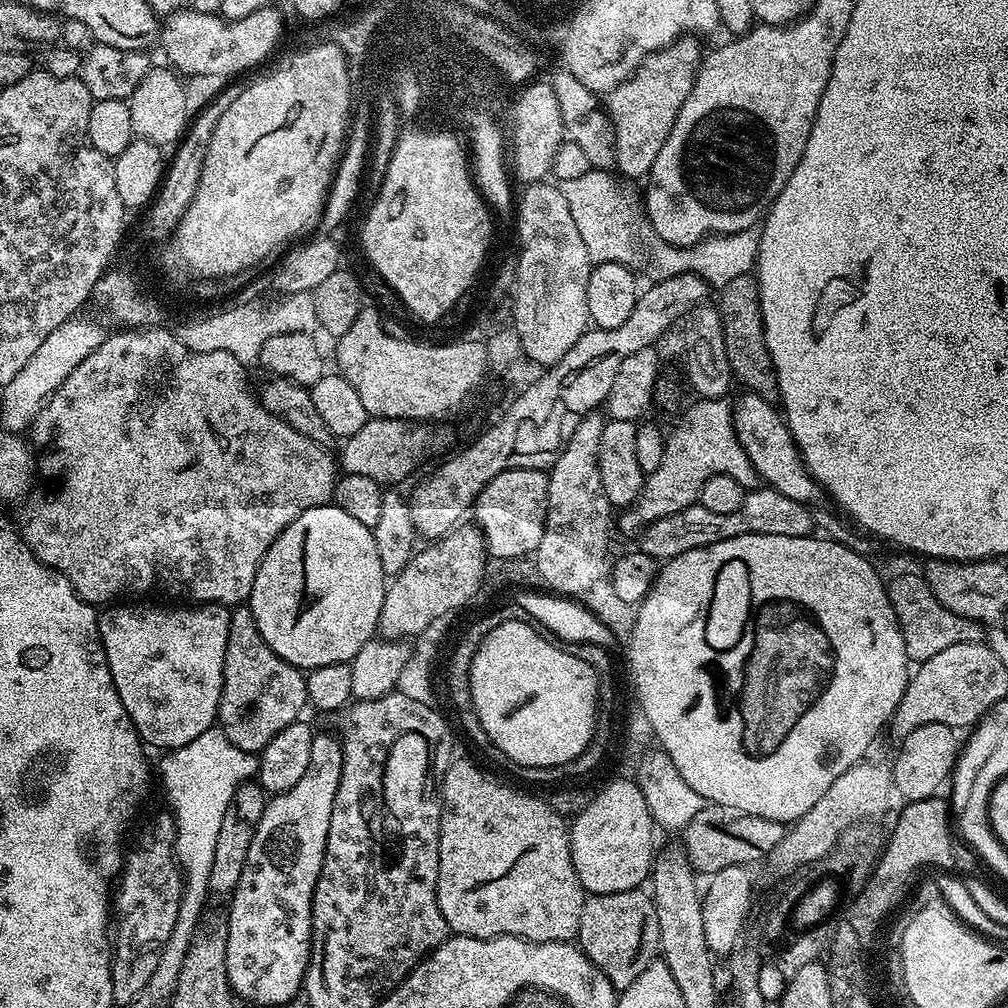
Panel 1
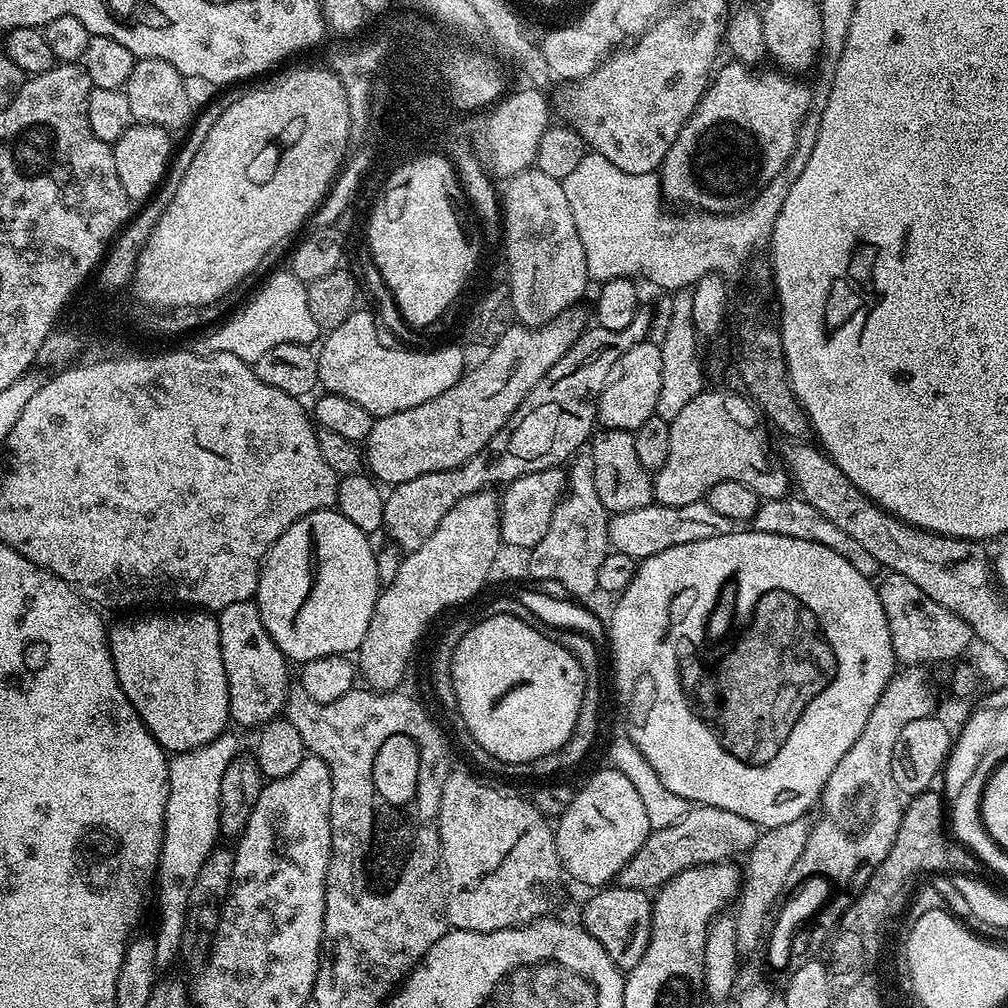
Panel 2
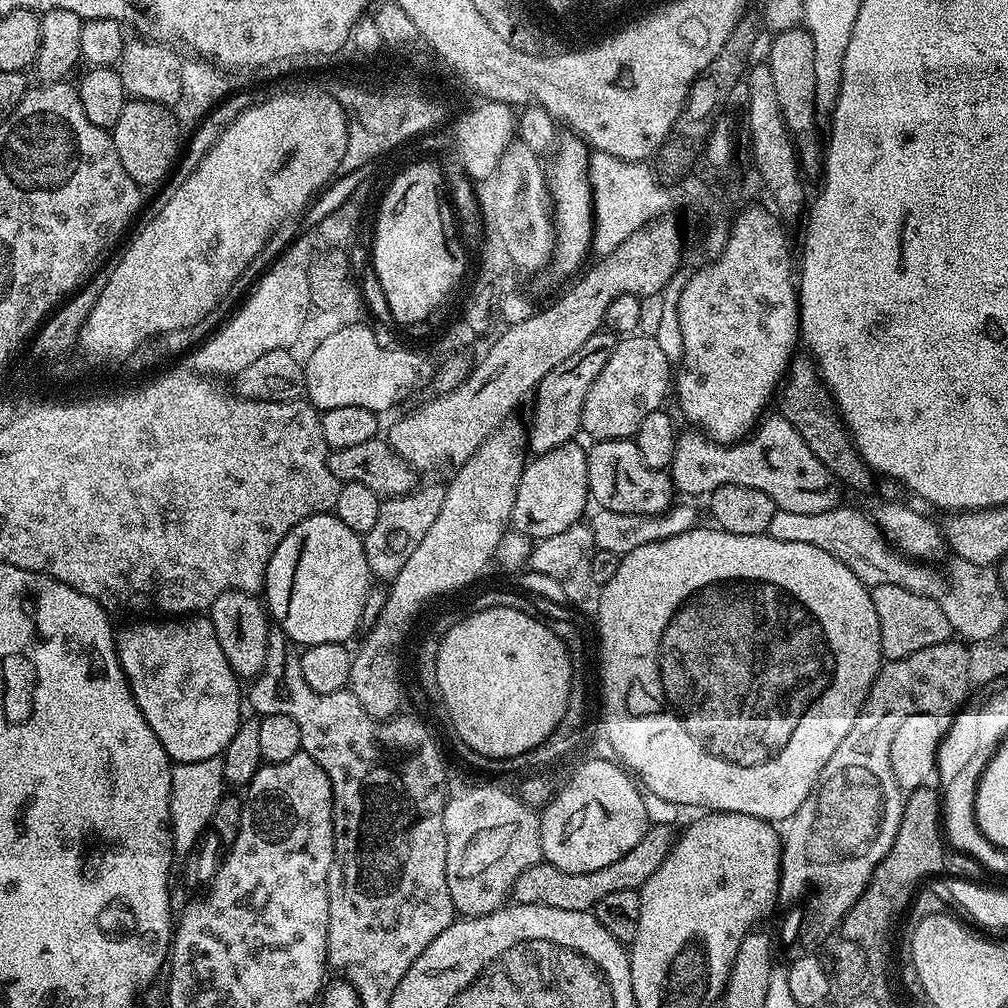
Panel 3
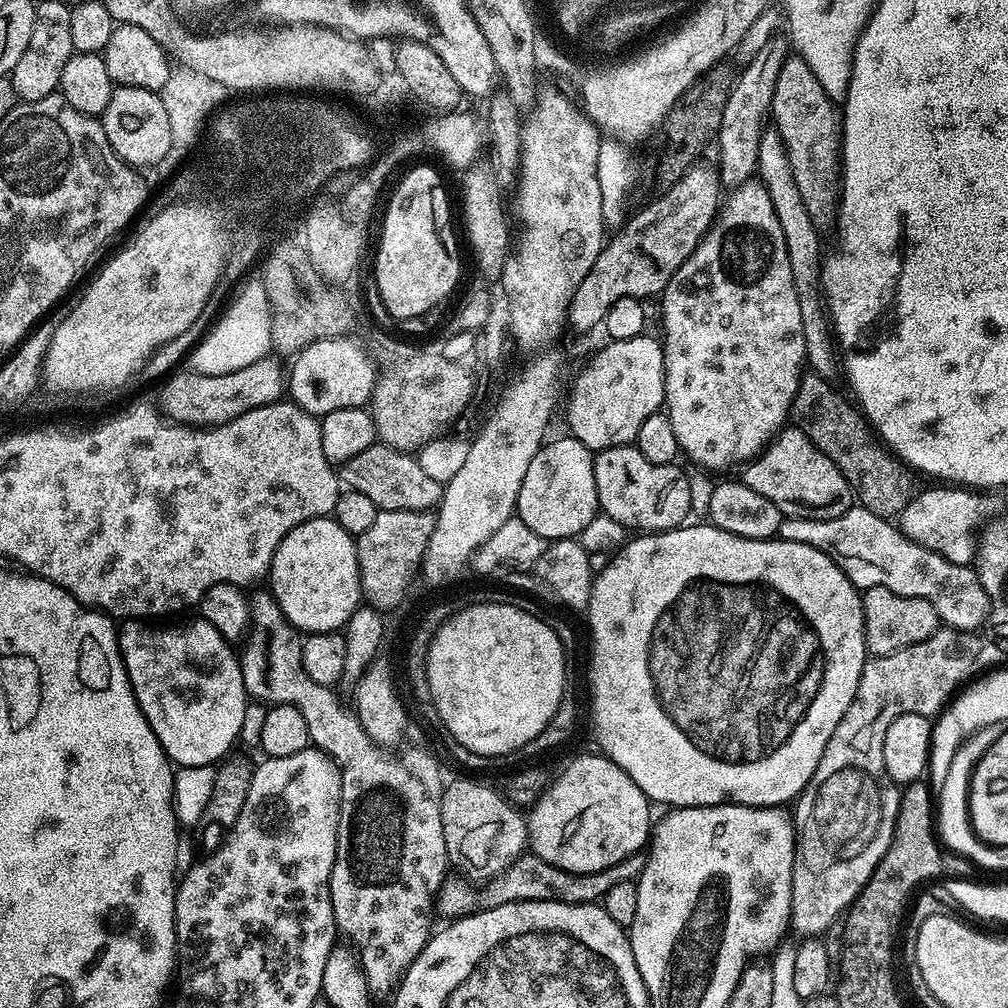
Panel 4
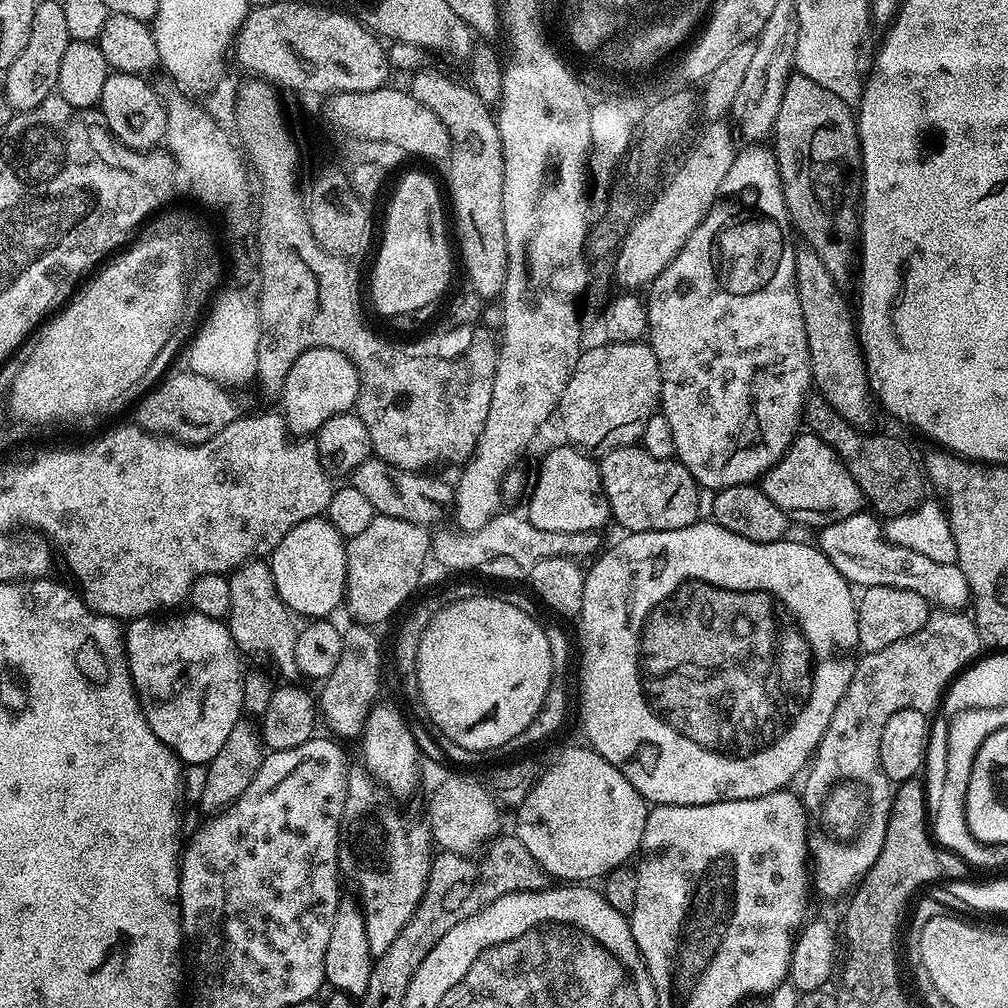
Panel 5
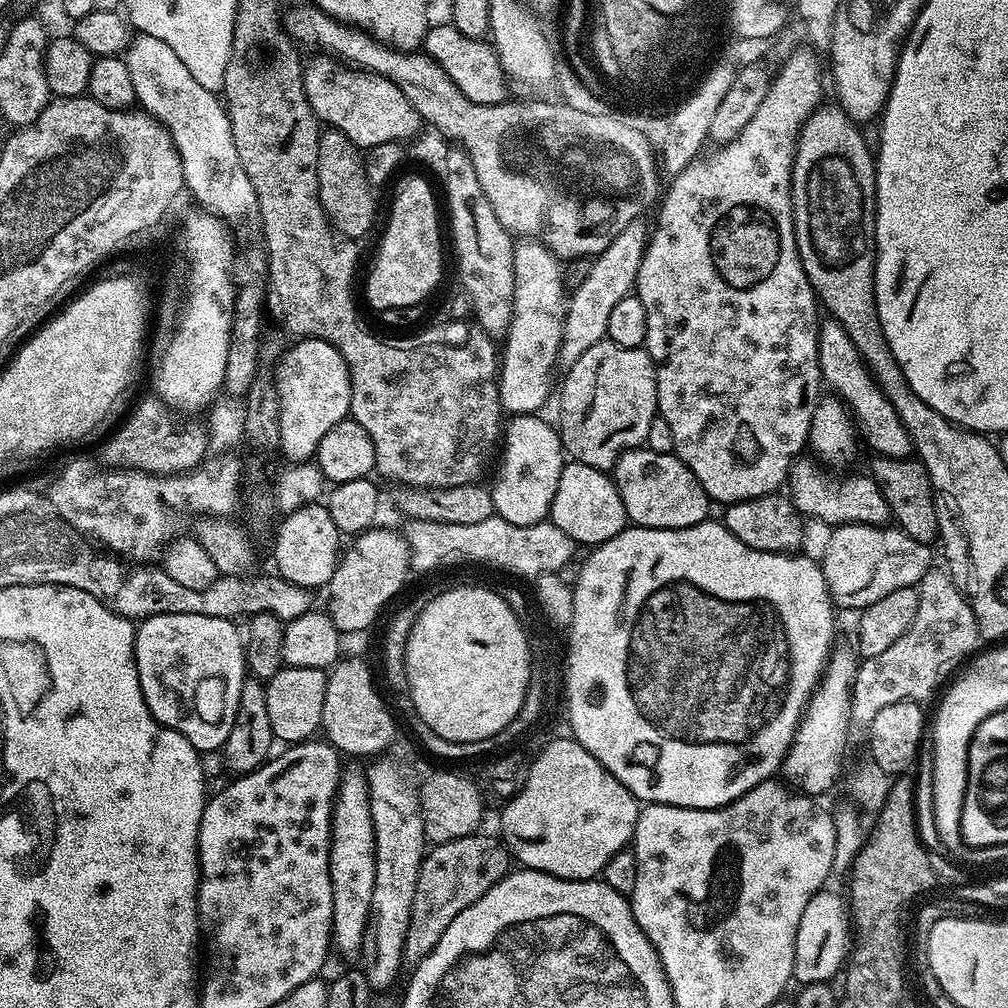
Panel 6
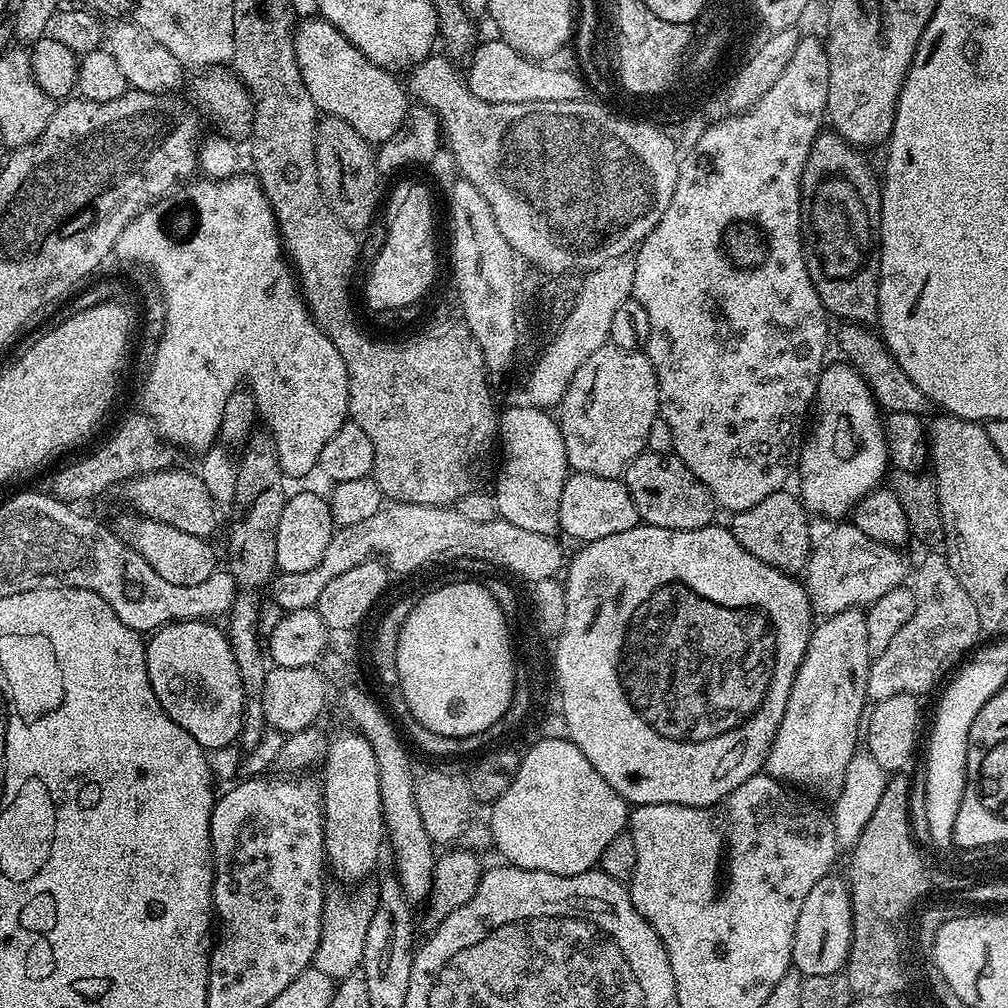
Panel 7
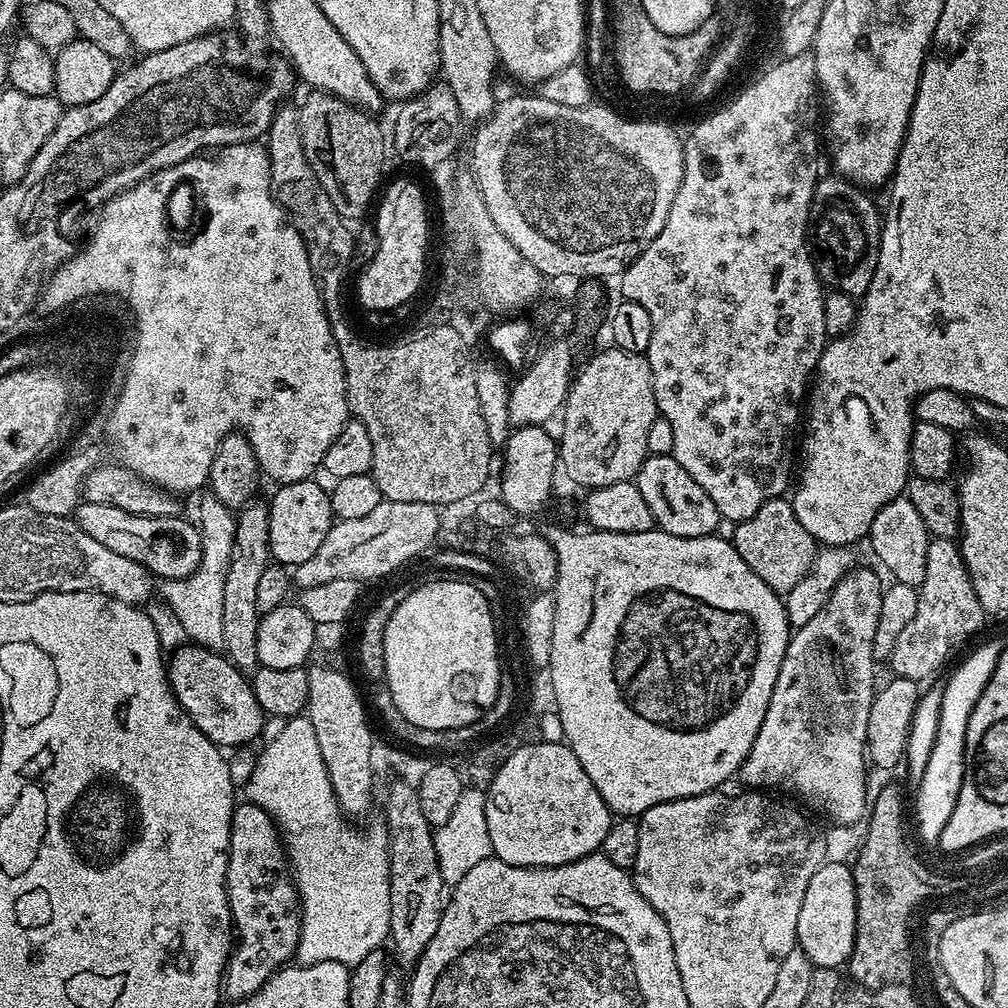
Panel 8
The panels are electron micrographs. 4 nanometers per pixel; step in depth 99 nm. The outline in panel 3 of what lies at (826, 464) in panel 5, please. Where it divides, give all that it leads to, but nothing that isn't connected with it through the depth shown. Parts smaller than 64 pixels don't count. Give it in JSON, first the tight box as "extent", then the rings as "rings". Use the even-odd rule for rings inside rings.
{"extent":[670,414,841,514],"rings":[[[779,414],[767,416],[765,415],[757,423],[751,435],[736,441],[735,444],[717,444],[715,440],[709,440],[699,430],[681,431],[676,437],[676,449],[670,469],[673,489],[679,495],[681,492],[684,495],[681,497],[684,498],[692,498],[688,496],[704,498],[711,494],[715,488],[721,488],[727,484],[750,486],[754,490],[762,490],[762,494],[766,494],[766,498],[774,501],[777,509],[791,510],[793,514],[822,514],[826,510],[837,507],[841,503],[841,489],[838,487],[836,477],[830,474],[830,470],[826,470],[826,466],[822,466],[822,462],[818,462],[818,458],[814,458],[814,450],[810,450],[810,446],[806,446],[806,442],[802,442],[798,430],[794,430],[790,426],[790,422],[786,422],[784,416]]]}

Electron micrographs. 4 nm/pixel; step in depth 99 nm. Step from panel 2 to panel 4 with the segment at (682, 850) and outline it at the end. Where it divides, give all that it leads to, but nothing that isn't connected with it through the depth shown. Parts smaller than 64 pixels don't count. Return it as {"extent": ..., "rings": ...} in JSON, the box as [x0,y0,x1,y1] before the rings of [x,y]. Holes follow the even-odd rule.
{"extent":[434,854,645,918],"rings":[[[522,854],[509,865],[505,872],[499,872],[491,880],[479,884],[463,875],[452,874],[445,879],[440,891],[436,893],[434,908],[437,913],[448,916],[444,918],[459,918],[472,916],[494,906],[502,906],[519,900],[553,900],[567,904],[595,904],[603,901],[606,890],[617,882],[636,880],[644,869],[645,857],[637,854],[628,856],[622,862],[610,866],[601,872],[567,872],[553,864],[547,864],[541,856]]]}

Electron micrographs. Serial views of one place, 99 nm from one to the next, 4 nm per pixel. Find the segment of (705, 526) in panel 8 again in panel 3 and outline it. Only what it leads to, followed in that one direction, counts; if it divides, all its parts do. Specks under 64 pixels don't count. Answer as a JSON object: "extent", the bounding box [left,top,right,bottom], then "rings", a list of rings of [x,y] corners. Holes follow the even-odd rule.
{"extent":[586,439,674,516],"rings":[[[631,439],[626,440],[597,440],[587,449],[586,474],[588,475],[588,494],[594,501],[596,508],[605,508],[607,512],[618,514],[642,514],[643,516],[657,516],[672,507],[674,503],[674,489],[671,475],[667,471],[659,472],[646,462],[642,462],[642,454],[638,454],[638,446]]]}

